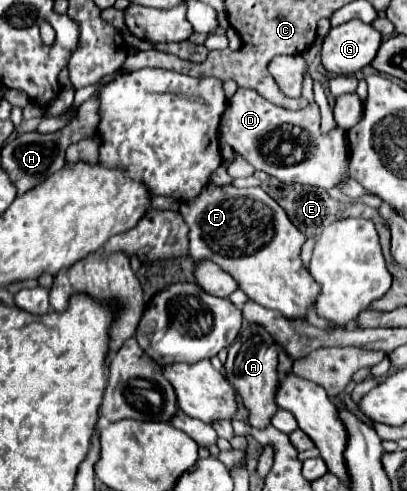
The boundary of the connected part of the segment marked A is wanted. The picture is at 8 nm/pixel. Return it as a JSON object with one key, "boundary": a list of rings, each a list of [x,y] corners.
{"boundary":[[[253,326],[253,328],[255,328],[255,334],[241,334],[229,346],[229,356],[225,360],[225,378],[235,388],[237,396],[247,408],[249,424],[253,428],[267,428],[271,424],[273,414],[277,412],[275,392],[279,386],[279,376],[277,376],[279,346],[269,334],[265,334],[265,330],[261,330],[261,326]]]}

